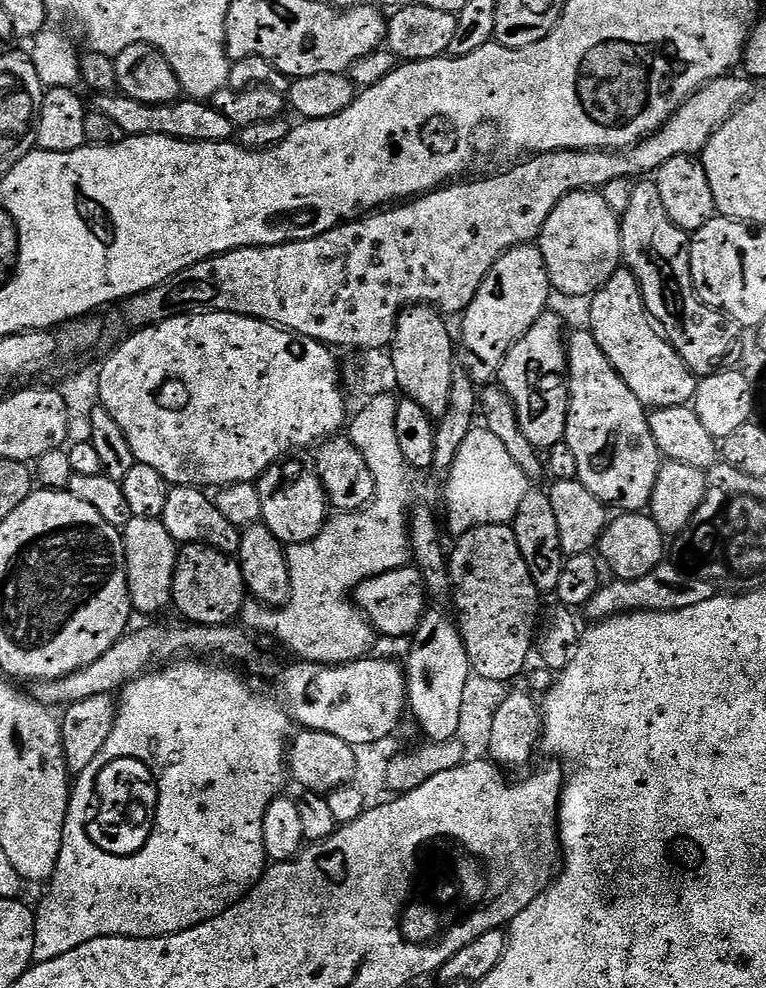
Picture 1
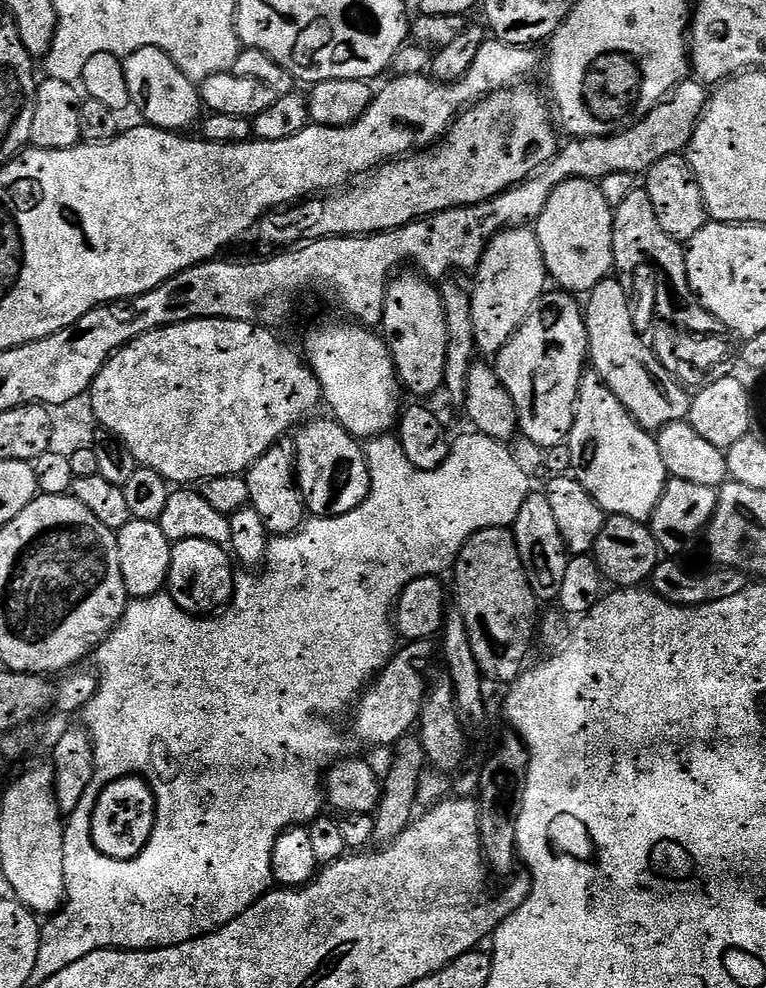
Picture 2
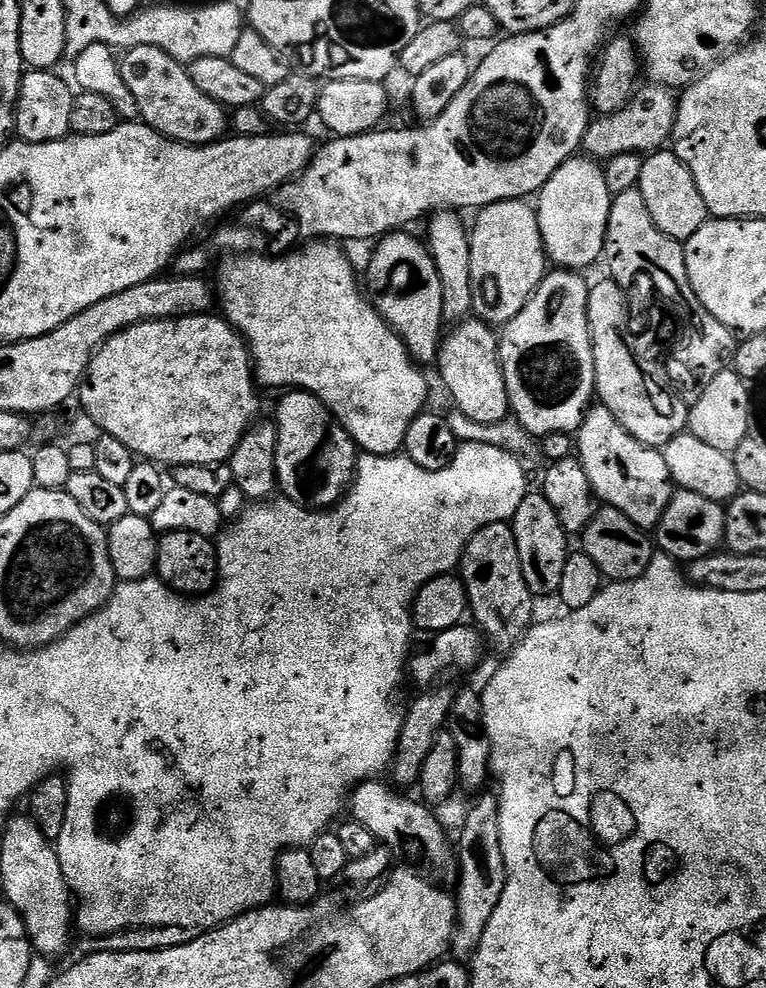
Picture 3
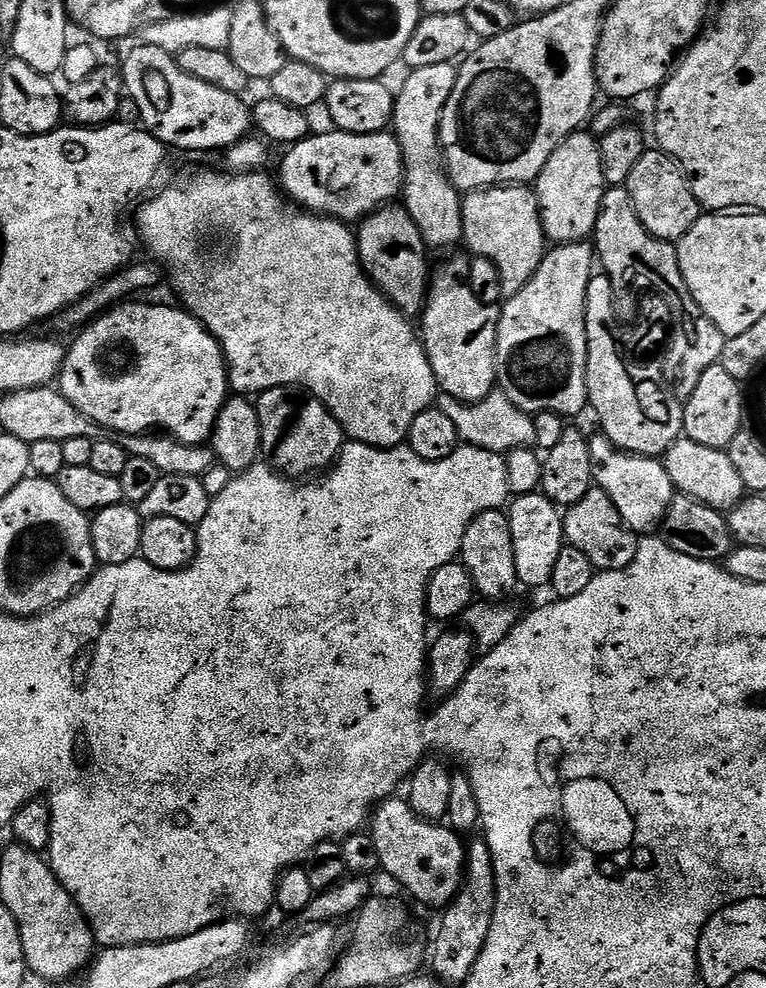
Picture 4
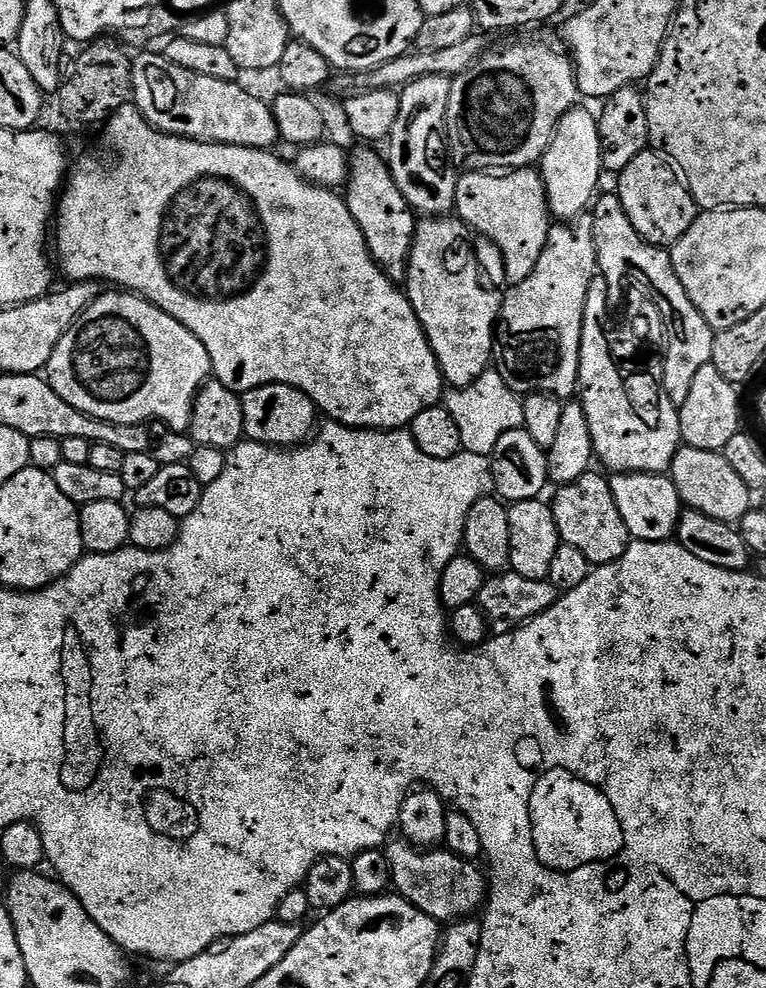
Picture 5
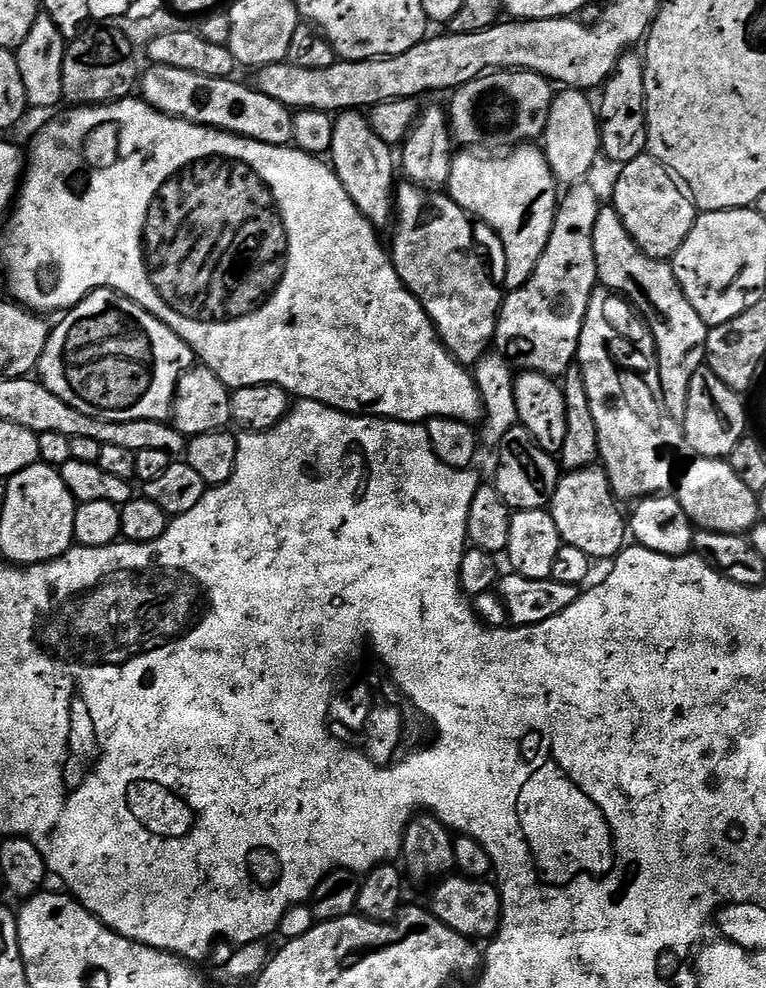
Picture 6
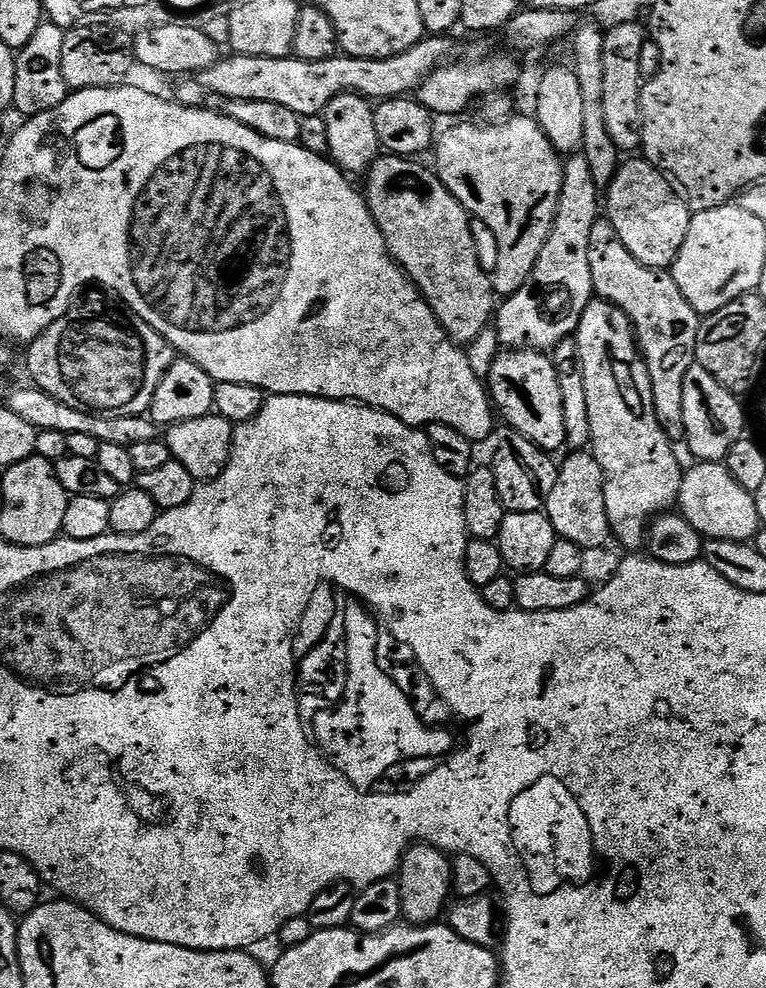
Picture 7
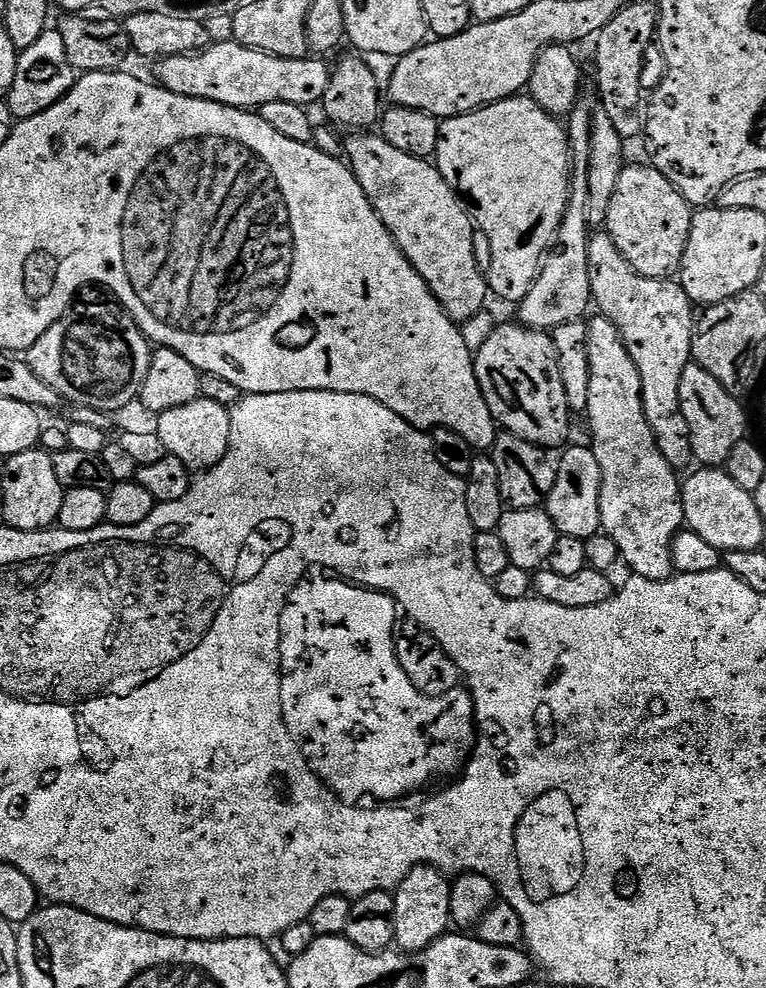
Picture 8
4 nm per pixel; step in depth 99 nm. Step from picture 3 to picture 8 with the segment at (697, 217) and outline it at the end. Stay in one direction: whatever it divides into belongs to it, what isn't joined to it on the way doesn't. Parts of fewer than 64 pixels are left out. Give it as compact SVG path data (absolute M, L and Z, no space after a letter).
M629 163L621 170L610 201L606 231L638 275L663 280L680 267L690 238L694 208L659 170L651 163L643 163Z

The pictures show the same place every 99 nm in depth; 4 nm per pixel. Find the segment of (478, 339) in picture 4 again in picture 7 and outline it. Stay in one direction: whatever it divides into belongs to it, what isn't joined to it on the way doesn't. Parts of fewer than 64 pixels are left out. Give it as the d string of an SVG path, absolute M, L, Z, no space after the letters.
M381 154L366 173L368 185L362 195L368 201L368 209L384 235L388 253L404 269L408 279L419 288L424 301L434 310L449 337L459 344L469 344L490 323L496 308L496 295L489 273L482 270L471 232L471 217L464 207L445 188L445 184L431 167L423 168L412 158Z

